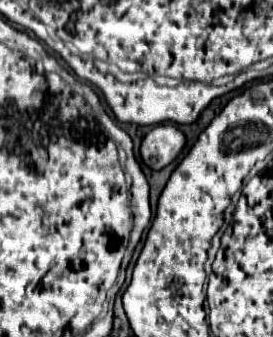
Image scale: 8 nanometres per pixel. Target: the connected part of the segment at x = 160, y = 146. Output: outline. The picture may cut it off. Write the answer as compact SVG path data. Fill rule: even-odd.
M172 124L154 126L142 140L140 154L146 166L160 170L170 164L186 146L186 136Z

